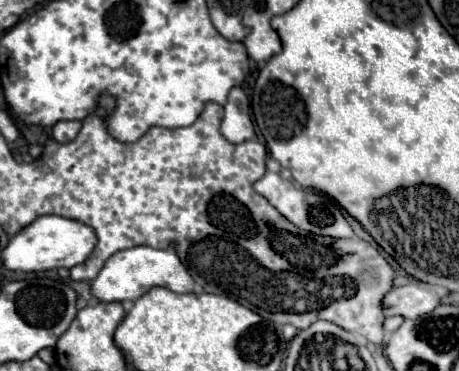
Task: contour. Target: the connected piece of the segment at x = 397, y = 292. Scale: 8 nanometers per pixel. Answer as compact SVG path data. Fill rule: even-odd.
M412 280L406 286L398 286L390 290L384 298L384 312L386 316L400 314L404 318L420 318L428 312L432 312L440 304L440 296L434 292L432 286L422 284L418 280Z

